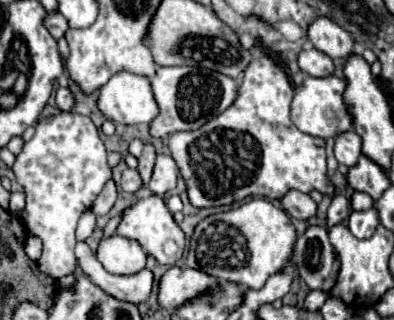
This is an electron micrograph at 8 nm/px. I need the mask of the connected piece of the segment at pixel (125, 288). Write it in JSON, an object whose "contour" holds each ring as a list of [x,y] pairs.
{"contour":[[[86,242],[76,244],[76,262],[96,286],[100,286],[106,294],[110,294],[118,300],[140,304],[144,300],[148,300],[148,296],[150,296],[152,272],[146,268],[136,274],[130,274],[130,276],[110,274],[108,270],[104,270],[104,266],[98,262],[96,254],[90,250],[90,246]]]}

